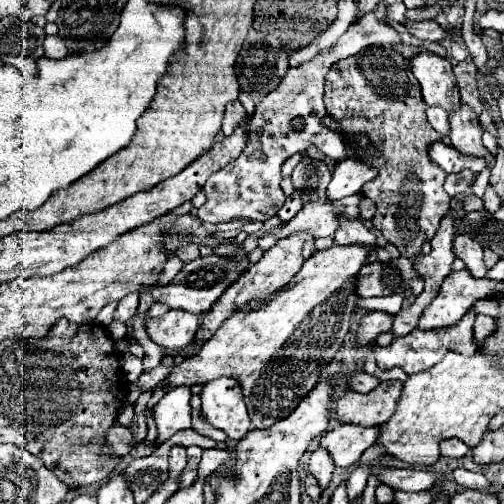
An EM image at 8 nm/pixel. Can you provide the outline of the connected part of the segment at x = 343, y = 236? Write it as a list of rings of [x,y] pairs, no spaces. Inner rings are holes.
[[[338,215],[338,229],[334,231],[334,241],[338,245],[346,245],[346,243],[376,245],[376,235],[364,227],[360,217],[352,219],[346,215]]]

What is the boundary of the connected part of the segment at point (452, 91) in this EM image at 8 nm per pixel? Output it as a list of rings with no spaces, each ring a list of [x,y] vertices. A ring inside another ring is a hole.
[[[424,51],[410,57],[410,67],[422,87],[422,99],[426,105],[440,105],[446,111],[452,111],[460,103],[450,59]]]

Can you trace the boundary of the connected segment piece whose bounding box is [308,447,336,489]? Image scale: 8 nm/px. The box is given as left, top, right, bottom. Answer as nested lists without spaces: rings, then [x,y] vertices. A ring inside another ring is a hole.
[[[318,447],[312,455],[310,455],[310,467],[308,471],[318,479],[320,487],[324,489],[330,483],[330,477],[334,473],[336,465],[332,463],[332,457],[328,455],[328,451],[324,451],[322,447]]]

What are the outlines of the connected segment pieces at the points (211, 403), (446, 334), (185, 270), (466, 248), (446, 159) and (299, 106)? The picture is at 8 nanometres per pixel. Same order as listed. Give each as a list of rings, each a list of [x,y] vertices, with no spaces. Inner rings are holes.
[[[220,377],[206,383],[202,389],[202,413],[212,427],[226,431],[234,441],[240,441],[250,431],[246,401],[236,379]]]
[[[468,311],[464,315],[464,319],[460,319],[460,323],[452,325],[452,327],[438,327],[438,329],[430,329],[424,331],[420,327],[416,327],[414,331],[410,331],[404,337],[394,339],[388,347],[374,347],[374,355],[376,355],[376,363],[380,369],[390,369],[390,367],[402,367],[406,373],[420,373],[426,371],[430,367],[434,367],[436,363],[440,363],[440,359],[444,359],[444,355],[448,351],[458,351],[462,355],[474,355],[478,351],[478,343],[474,339],[473,325],[475,321],[475,312]]]
[[[208,255],[208,257],[200,257],[200,259],[194,259],[194,261],[186,263],[168,285],[140,287],[138,291],[140,293],[150,293],[154,297],[154,301],[168,305],[170,309],[184,309],[184,311],[192,311],[196,315],[202,315],[202,313],[210,311],[212,303],[218,301],[218,297],[224,293],[224,289],[228,285],[232,285],[246,267],[248,267],[246,259],[240,261],[240,263],[230,263],[224,257]]]
[[[456,235],[454,237],[454,255],[466,263],[466,269],[474,277],[486,277],[486,265],[484,265],[484,251],[476,239],[470,235]]]
[[[442,141],[430,145],[430,159],[436,165],[440,165],[446,173],[458,173],[462,169],[472,169],[474,173],[480,173],[486,167],[484,159],[472,159],[468,155],[460,155],[460,151]]]
[[[372,11],[354,21],[334,47],[320,51],[312,61],[300,65],[298,69],[290,69],[280,81],[278,89],[262,97],[262,101],[256,105],[256,111],[248,121],[246,149],[240,153],[240,157],[228,163],[224,169],[216,171],[204,183],[202,191],[206,193],[206,203],[198,209],[198,217],[208,223],[230,221],[240,217],[266,221],[268,217],[276,215],[286,201],[286,195],[280,189],[280,167],[288,157],[316,147],[326,157],[342,161],[346,157],[346,145],[340,133],[324,125],[324,75],[336,61],[356,55],[364,47],[392,45],[400,41],[400,33],[388,23],[388,19],[378,19]]]

